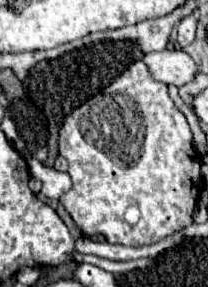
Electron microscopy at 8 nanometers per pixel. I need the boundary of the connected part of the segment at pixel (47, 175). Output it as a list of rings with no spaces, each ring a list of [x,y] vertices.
[[[35,158],[29,160],[29,172],[31,172],[31,176],[35,176],[35,178],[39,178],[43,182],[41,194],[47,196],[47,198],[51,198],[51,200],[59,200],[61,194],[65,194],[65,192],[71,190],[71,178],[69,178],[69,174],[57,172],[53,168],[45,168]]]

